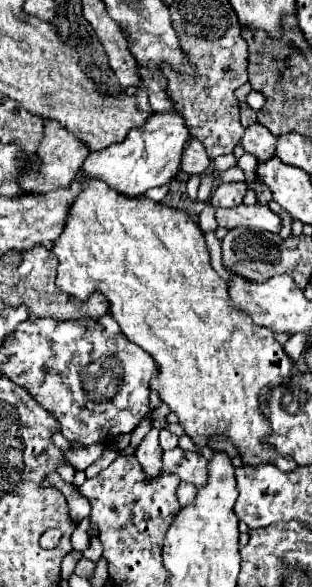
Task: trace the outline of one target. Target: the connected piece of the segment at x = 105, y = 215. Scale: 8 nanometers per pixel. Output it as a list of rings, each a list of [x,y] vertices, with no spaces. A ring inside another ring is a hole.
[[[80,178],[80,186],[80,194],[70,204],[66,228],[52,246],[58,258],[58,288],[81,301],[94,292],[108,298],[110,312],[124,336],[158,362],[158,376],[150,380],[150,386],[178,414],[184,432],[194,444],[202,448],[206,446],[206,436],[220,434],[234,442],[244,464],[272,462],[280,470],[290,472],[296,466],[294,460],[280,458],[266,444],[270,422],[260,408],[260,388],[284,384],[296,374],[296,368],[268,328],[258,328],[250,316],[230,308],[226,300],[228,286],[210,266],[210,252],[198,224],[184,210],[152,202],[146,196],[122,196],[102,180]]]

